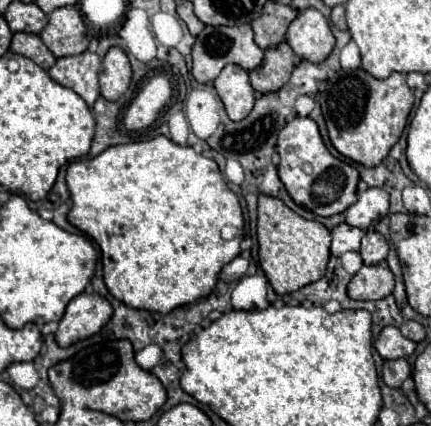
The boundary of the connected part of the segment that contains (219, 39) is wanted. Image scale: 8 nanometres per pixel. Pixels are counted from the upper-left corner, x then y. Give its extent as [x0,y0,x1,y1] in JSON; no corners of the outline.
[192,25,264,83]

